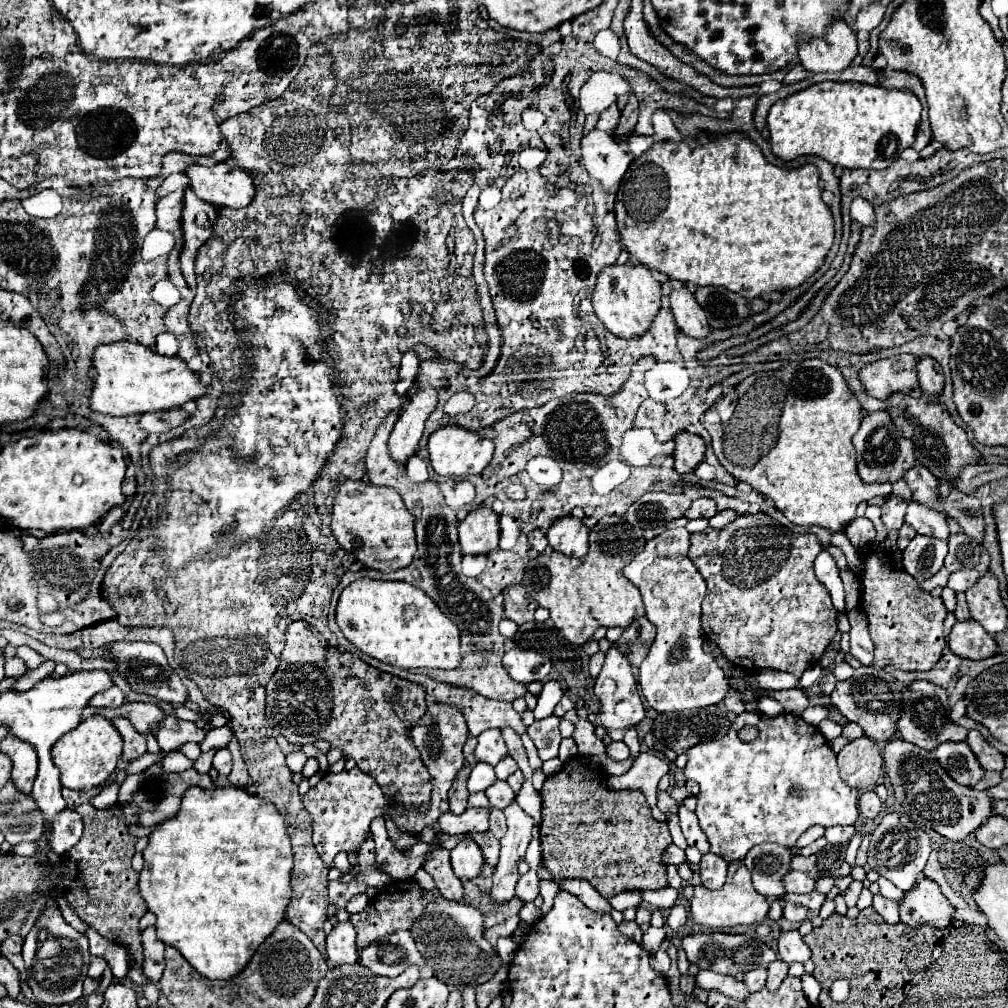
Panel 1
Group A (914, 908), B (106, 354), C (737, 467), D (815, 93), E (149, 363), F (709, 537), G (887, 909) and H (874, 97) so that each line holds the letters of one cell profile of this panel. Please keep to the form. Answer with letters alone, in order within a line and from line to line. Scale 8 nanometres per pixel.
A
B E
C
D H
F
G

